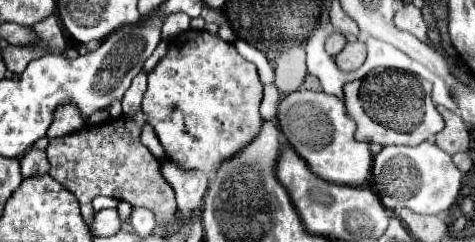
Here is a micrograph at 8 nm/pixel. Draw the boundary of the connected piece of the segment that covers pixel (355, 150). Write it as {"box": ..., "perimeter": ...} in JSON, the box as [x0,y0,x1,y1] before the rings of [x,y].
{"box":[278,90,370,186],"perimeter":[[[296,90],[282,98],[278,106],[278,124],[294,150],[320,178],[346,186],[362,186],[370,178],[370,148],[366,142],[358,142],[354,138],[356,122],[346,114],[346,106],[340,98],[320,90]]]}

